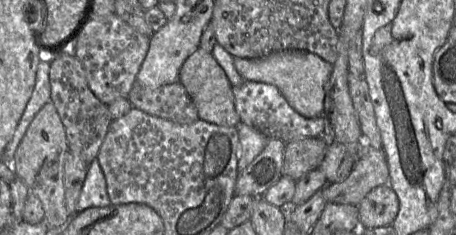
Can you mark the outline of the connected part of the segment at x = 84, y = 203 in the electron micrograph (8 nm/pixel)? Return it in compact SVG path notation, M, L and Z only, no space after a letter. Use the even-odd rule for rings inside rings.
M97 160L89 166L77 202L77 213L93 207L107 207L111 204L107 193L104 173Z

